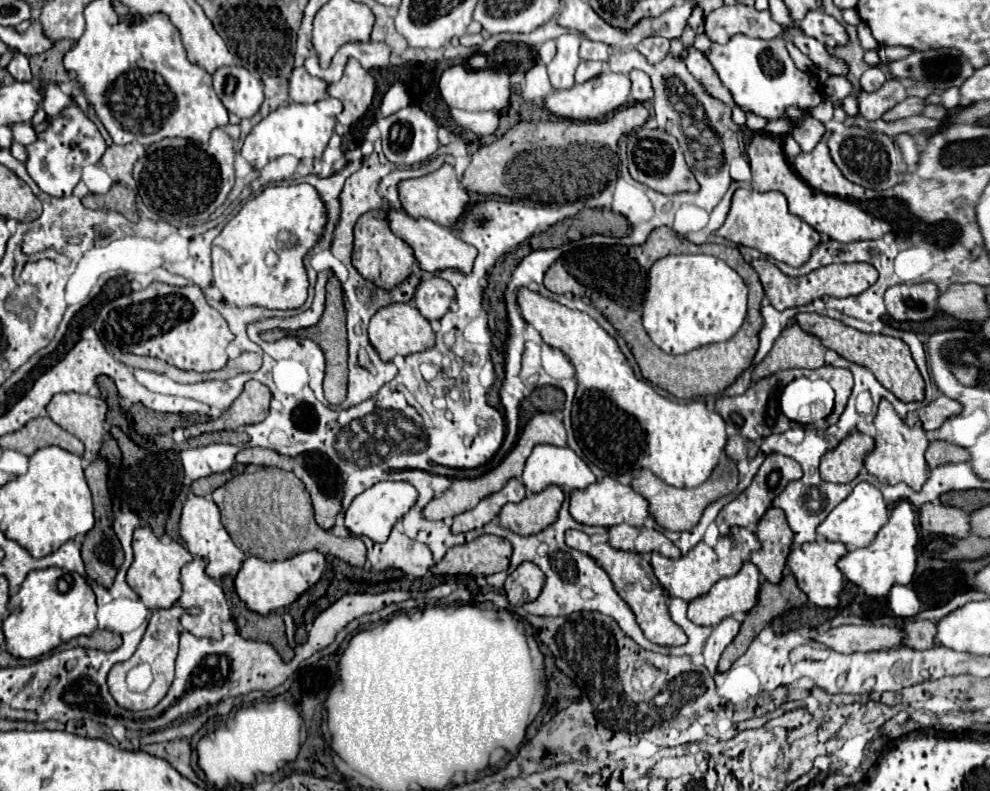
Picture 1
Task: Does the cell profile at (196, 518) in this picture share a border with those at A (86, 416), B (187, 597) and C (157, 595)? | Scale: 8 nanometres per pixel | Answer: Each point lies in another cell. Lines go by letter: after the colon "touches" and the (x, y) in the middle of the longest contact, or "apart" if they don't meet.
A: apart
B: touches (205, 568)
C: touches (187, 548)

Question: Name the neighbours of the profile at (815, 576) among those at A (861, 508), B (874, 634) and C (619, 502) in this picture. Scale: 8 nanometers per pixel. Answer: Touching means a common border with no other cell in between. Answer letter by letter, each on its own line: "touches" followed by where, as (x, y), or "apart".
A: touches (835, 541)
B: apart
C: apart

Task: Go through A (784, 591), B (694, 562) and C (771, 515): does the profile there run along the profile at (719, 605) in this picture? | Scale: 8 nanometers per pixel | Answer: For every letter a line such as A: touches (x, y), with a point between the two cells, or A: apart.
A: touches (757, 596)
B: touches (719, 580)
C: touches (757, 568)

